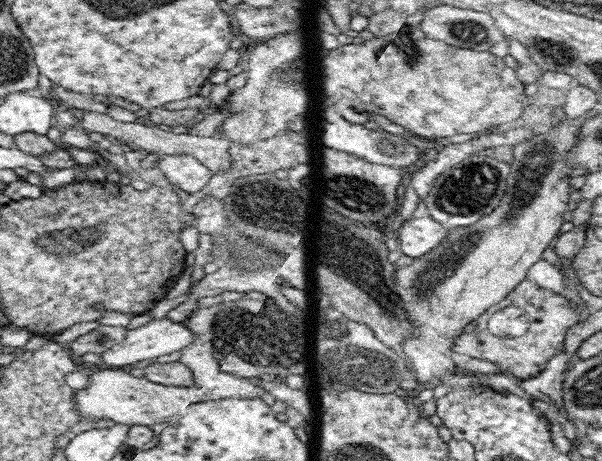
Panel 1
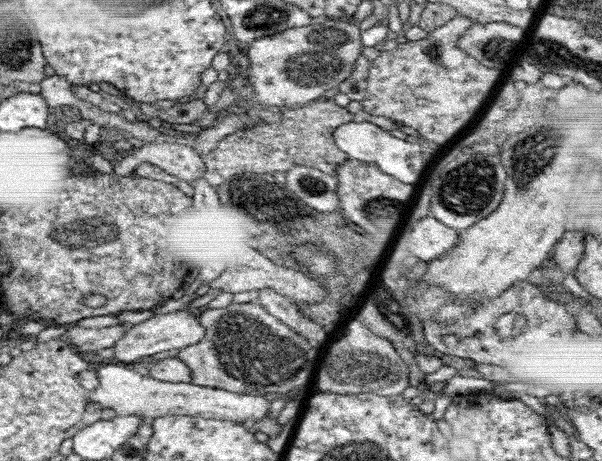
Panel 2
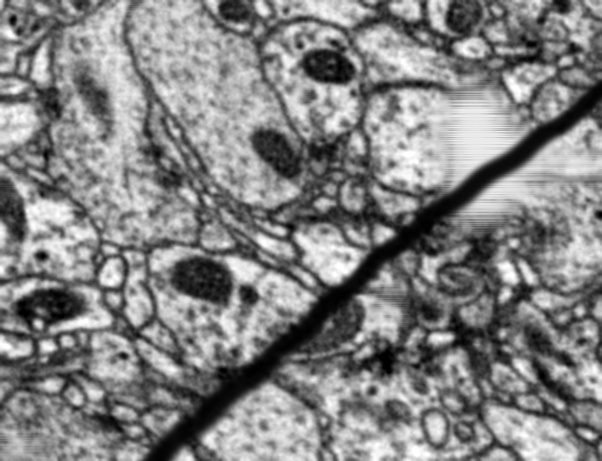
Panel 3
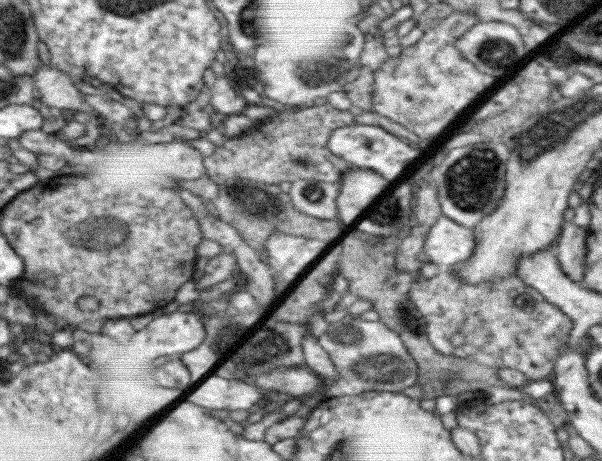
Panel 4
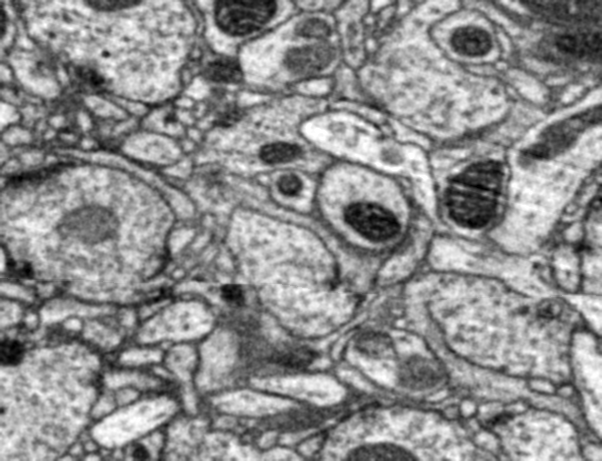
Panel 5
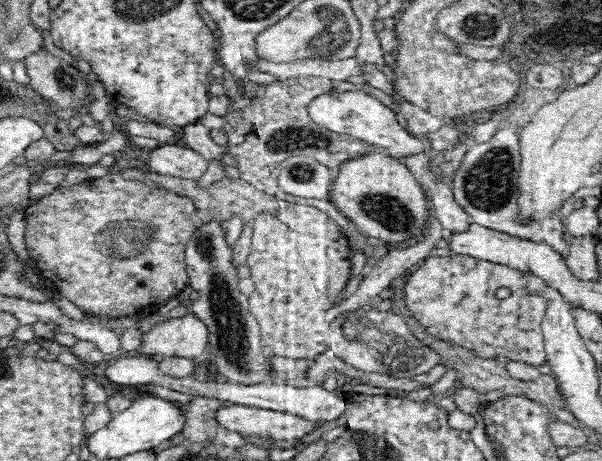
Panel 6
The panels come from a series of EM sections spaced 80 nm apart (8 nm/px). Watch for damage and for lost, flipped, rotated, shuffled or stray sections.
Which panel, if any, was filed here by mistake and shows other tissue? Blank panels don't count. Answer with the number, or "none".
3

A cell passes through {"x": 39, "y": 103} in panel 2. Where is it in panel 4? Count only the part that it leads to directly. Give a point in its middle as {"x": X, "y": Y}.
{"x": 9, "y": 123}

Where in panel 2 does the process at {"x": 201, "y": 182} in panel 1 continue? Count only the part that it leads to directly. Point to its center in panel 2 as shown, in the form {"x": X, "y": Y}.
{"x": 176, "y": 159}

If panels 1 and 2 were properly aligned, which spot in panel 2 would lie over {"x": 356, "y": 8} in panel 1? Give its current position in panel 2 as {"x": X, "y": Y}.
{"x": 405, "y": 6}

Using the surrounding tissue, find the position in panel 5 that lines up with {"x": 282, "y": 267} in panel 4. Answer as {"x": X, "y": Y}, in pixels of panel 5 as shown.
{"x": 254, "y": 254}

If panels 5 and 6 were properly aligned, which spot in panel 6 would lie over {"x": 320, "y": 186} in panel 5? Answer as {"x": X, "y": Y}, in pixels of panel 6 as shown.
{"x": 331, "y": 170}

